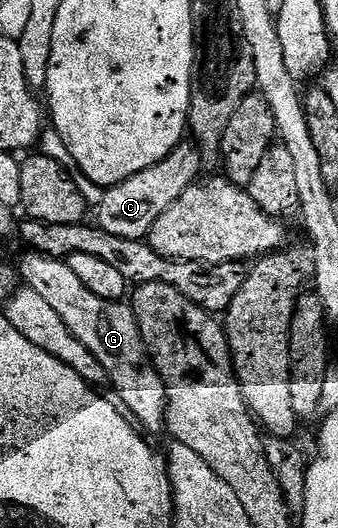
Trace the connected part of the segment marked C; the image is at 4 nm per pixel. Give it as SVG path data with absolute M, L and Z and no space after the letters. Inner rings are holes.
M179 144L164 160L152 164L152 168L144 168L144 172L136 172L136 176L109 187L96 204L97 226L104 232L112 232L112 236L124 236L124 240L145 239L149 235L152 224L164 212L168 212L174 201L189 186L194 185L199 177L198 168L204 161L203 155L197 145L186 145Z

